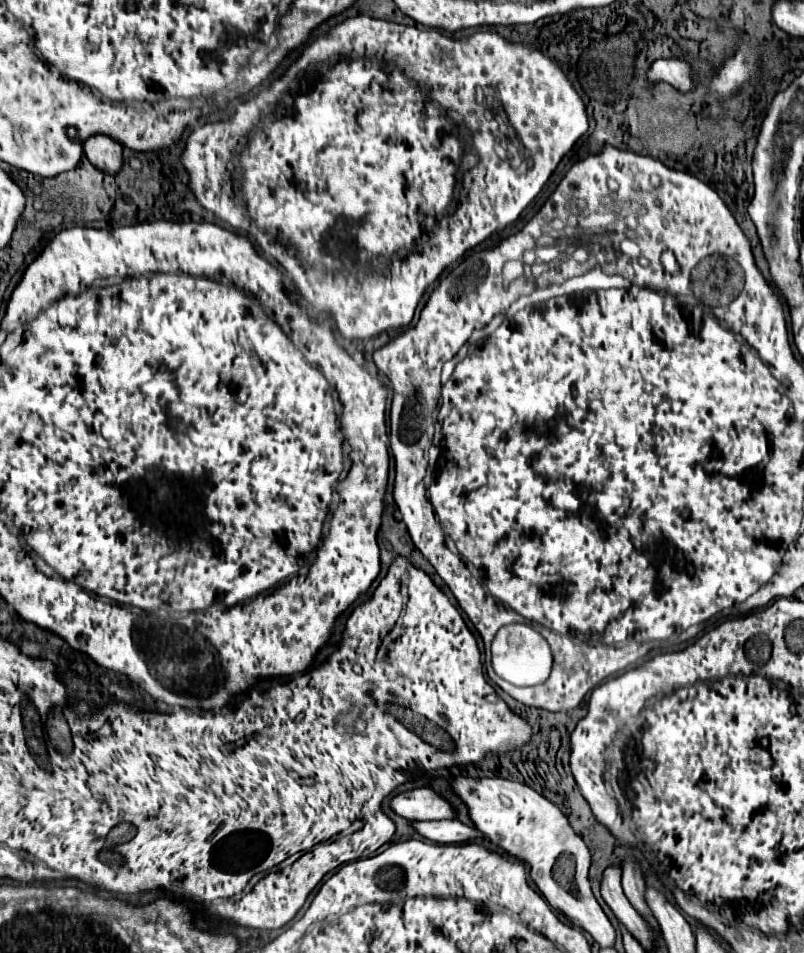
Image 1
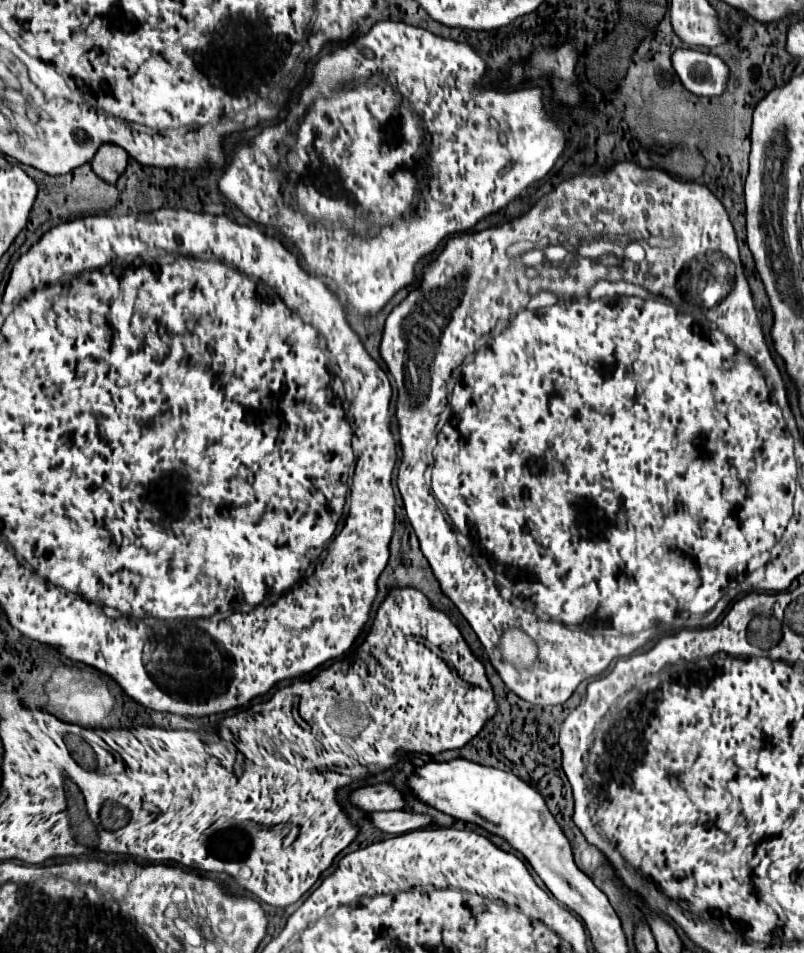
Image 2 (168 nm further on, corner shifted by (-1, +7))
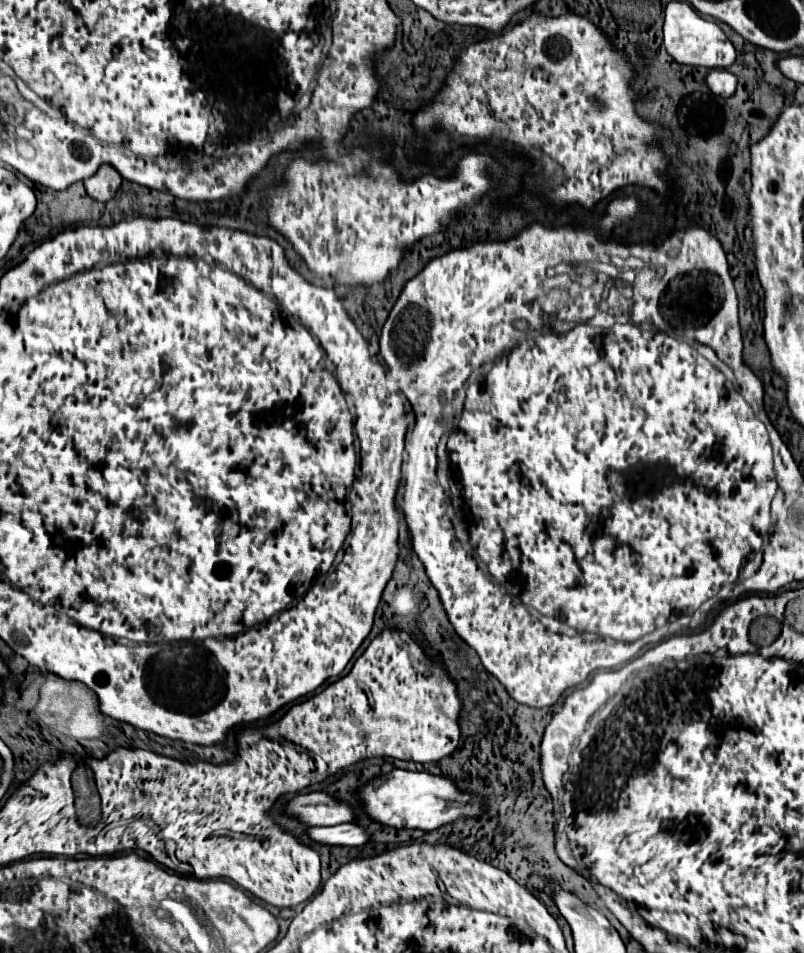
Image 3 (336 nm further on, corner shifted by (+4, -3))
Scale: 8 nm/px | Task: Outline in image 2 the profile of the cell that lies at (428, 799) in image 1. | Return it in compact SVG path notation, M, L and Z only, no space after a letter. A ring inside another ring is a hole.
M376 784L364 786L352 792L352 804L366 812L380 812L380 810L404 810L406 798L404 794L392 784Z

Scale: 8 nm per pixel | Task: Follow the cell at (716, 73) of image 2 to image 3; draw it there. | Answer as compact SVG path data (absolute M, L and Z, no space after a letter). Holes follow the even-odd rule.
M711 70L707 76L707 84L711 92L721 98L729 98L737 90L737 78L729 70Z

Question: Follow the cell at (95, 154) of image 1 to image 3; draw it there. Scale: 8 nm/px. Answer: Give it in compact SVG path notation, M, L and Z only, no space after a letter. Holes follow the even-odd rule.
M101 166L91 178L85 180L87 194L97 202L109 202L121 186L121 176L111 166Z

